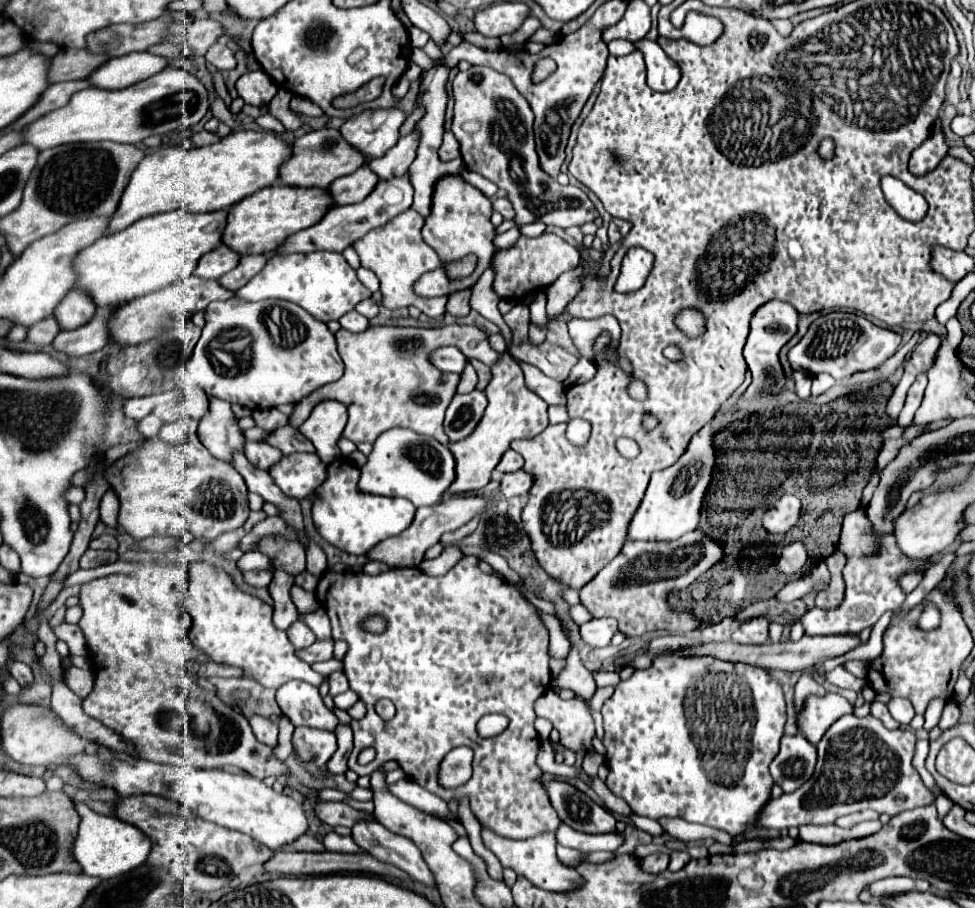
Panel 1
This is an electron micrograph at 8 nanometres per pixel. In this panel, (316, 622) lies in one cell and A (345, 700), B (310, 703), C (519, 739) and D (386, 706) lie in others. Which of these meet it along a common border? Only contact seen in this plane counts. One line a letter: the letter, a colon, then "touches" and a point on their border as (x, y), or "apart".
A: apart
B: apart
C: touches (329, 620)
D: apart

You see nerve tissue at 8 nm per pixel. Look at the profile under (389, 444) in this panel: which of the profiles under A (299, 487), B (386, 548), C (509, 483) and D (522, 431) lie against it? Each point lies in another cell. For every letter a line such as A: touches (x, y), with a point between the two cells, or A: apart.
A: apart
B: touches (430, 505)
C: apart
D: touches (454, 467)

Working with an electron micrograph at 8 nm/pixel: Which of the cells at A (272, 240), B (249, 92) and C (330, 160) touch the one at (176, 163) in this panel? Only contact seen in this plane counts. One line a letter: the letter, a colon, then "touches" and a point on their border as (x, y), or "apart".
A: touches (251, 194)
B: apart
C: touches (282, 163)

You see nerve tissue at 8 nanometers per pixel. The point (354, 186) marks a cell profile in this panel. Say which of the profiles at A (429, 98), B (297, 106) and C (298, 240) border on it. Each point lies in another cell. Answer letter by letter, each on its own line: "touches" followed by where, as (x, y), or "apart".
A: apart
B: apart
C: touches (358, 201)

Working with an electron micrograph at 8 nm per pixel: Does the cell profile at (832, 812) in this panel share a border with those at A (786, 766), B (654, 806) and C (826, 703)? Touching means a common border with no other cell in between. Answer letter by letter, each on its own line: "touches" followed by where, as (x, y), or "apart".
A: touches (809, 776)
B: touches (760, 811)
C: touches (831, 724)

